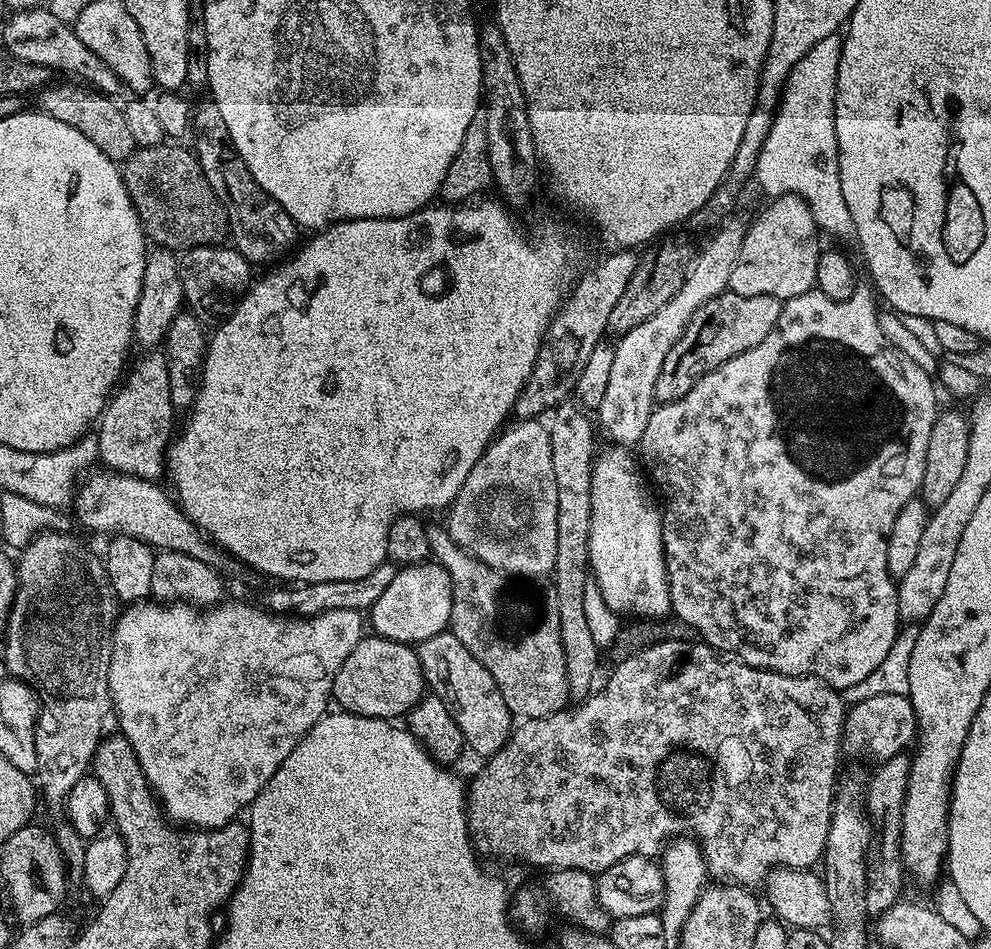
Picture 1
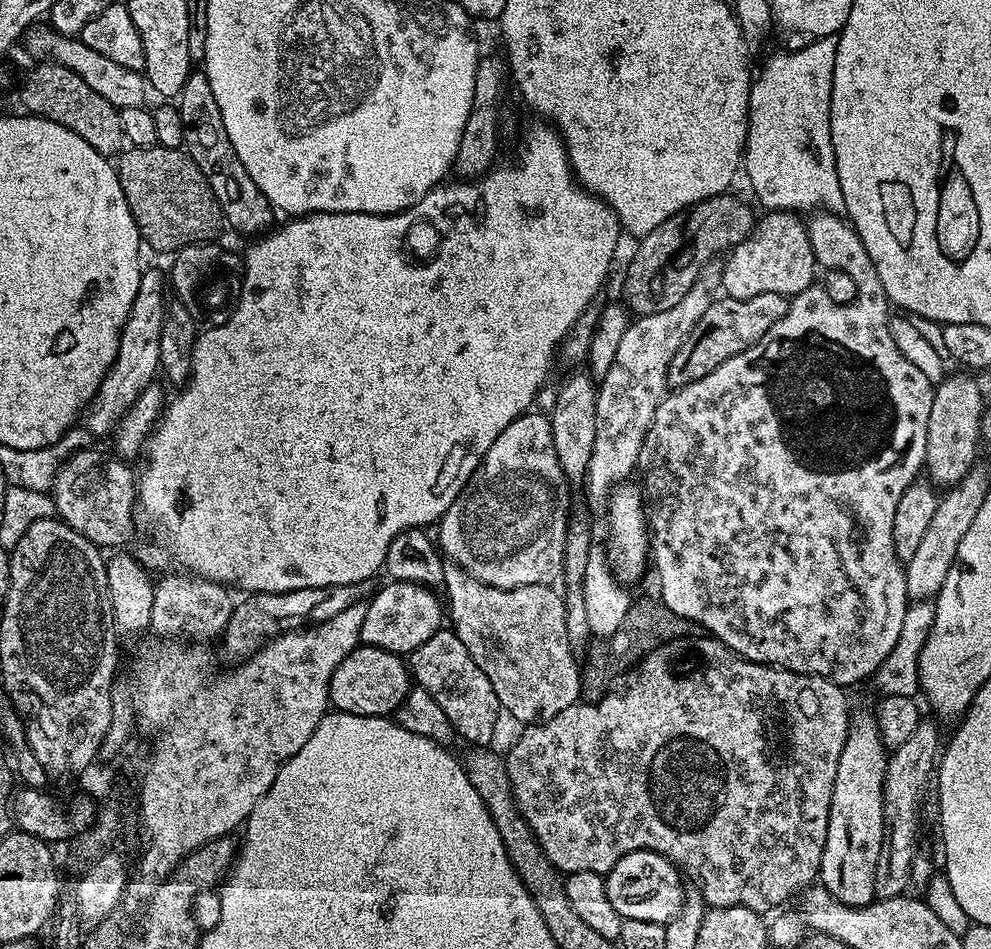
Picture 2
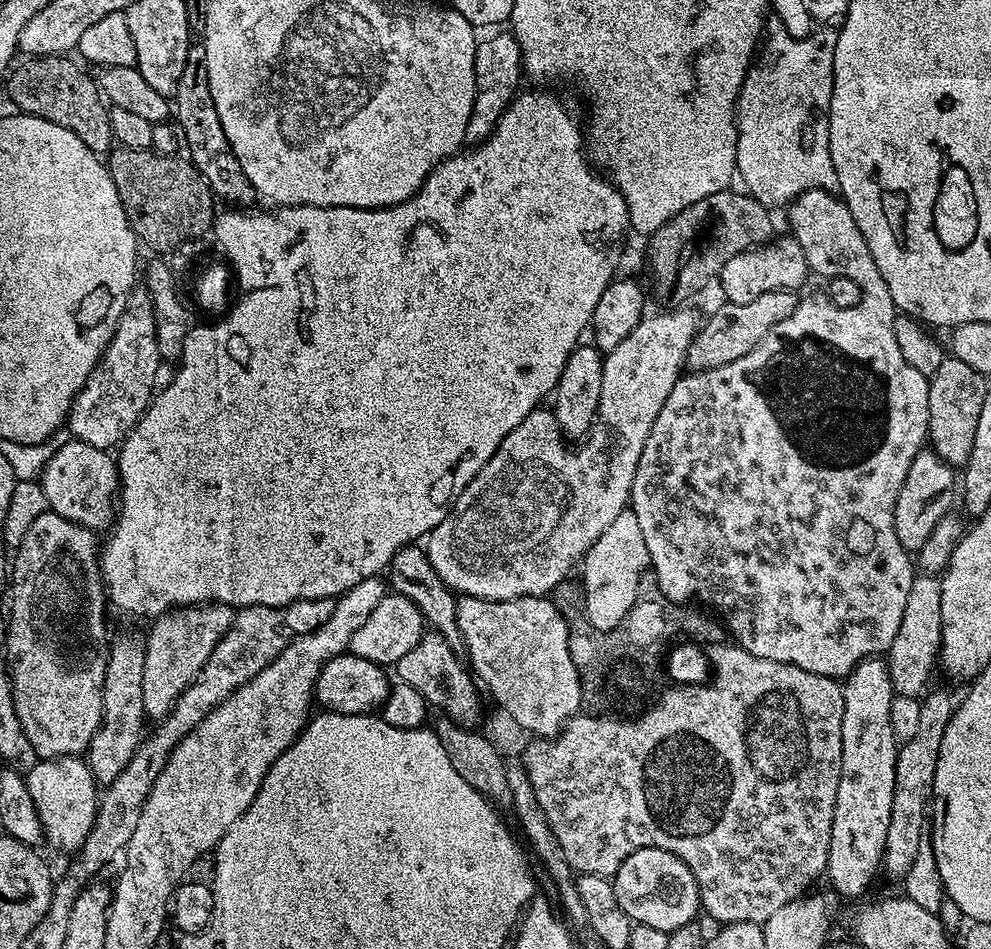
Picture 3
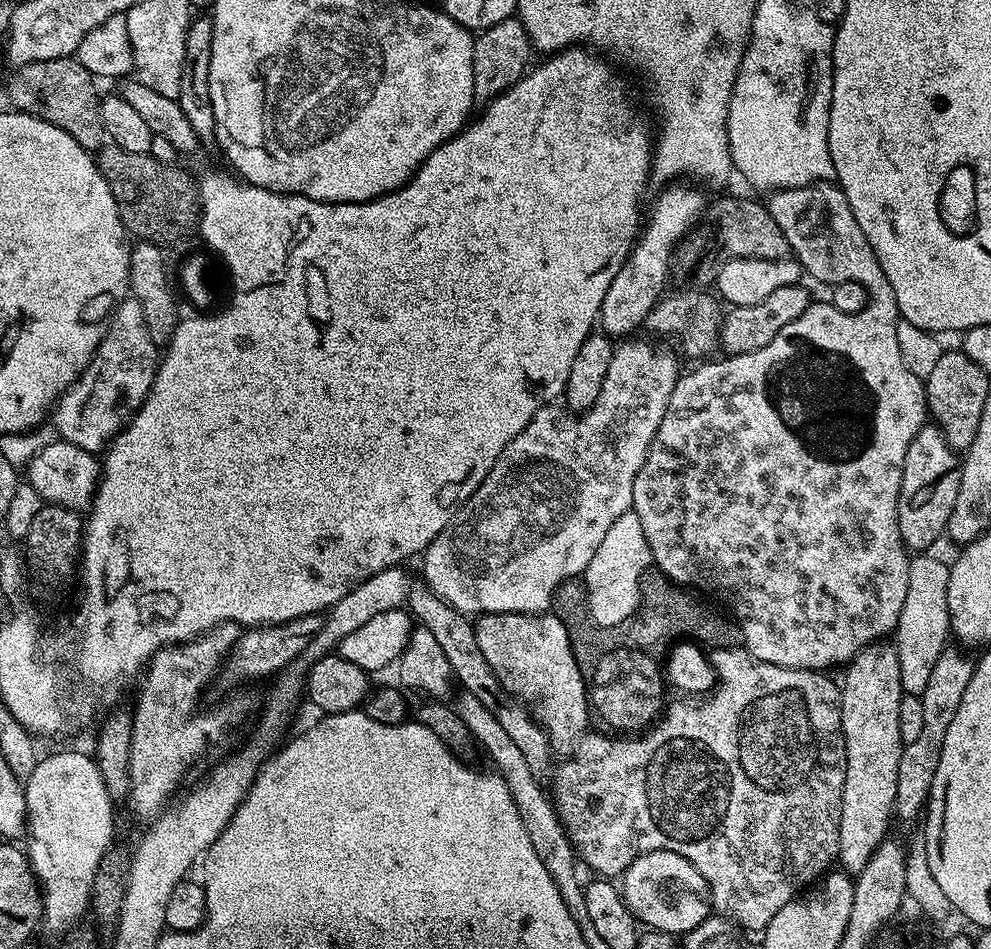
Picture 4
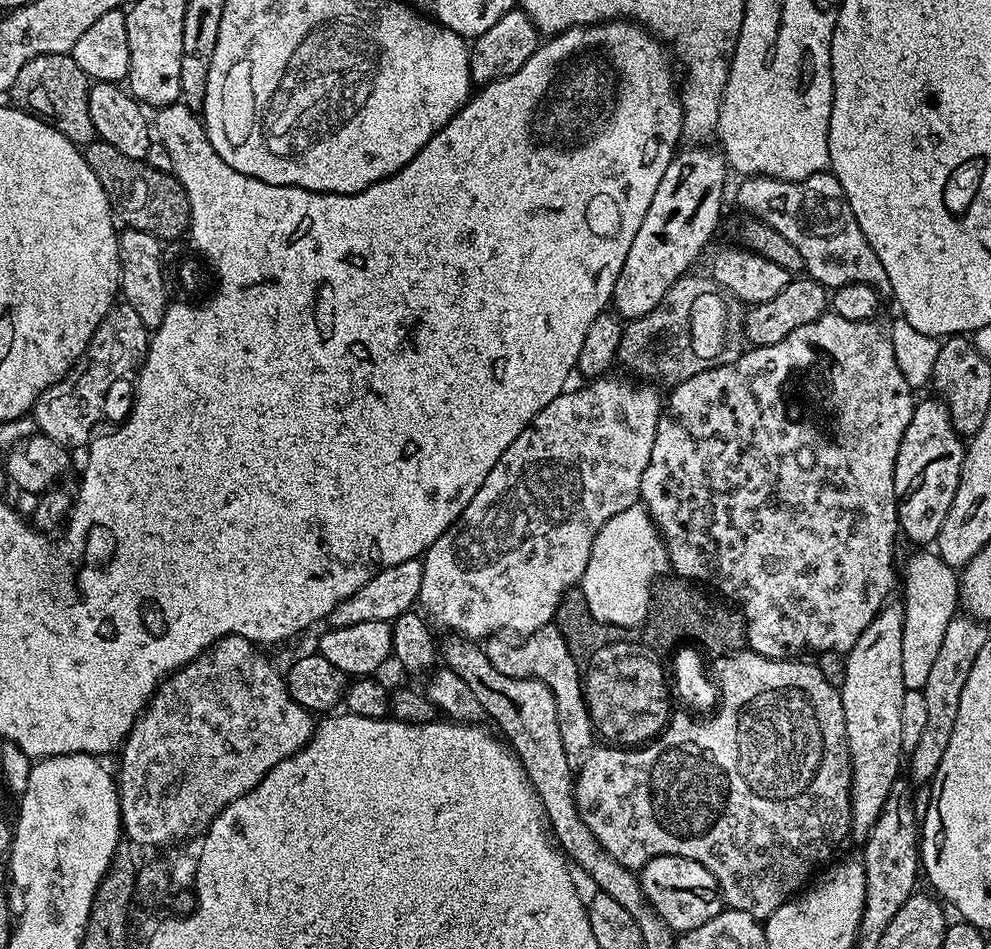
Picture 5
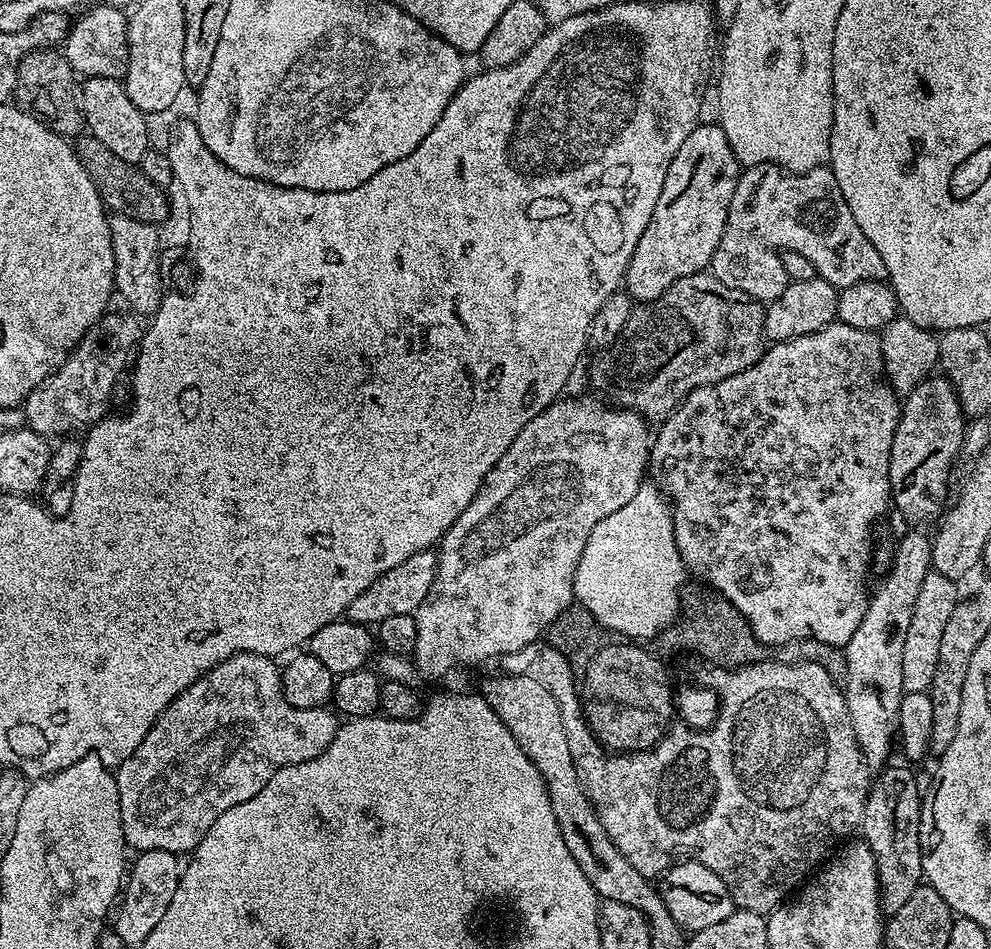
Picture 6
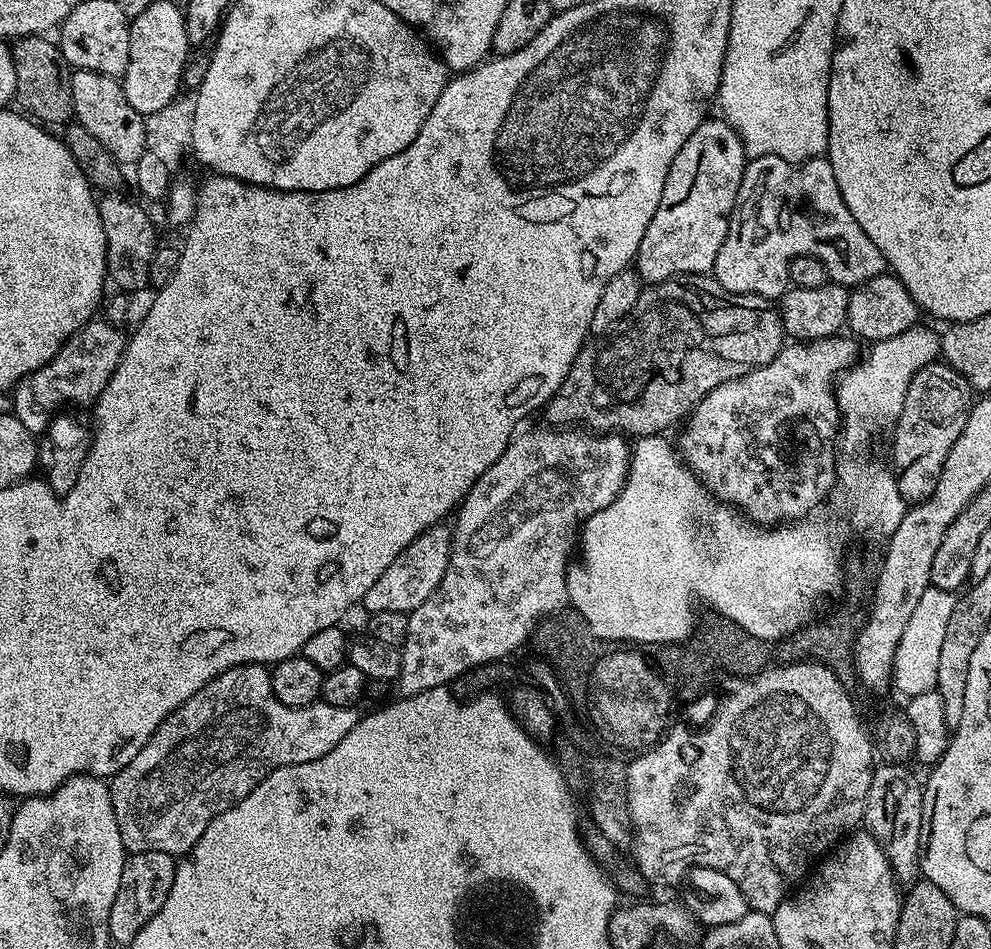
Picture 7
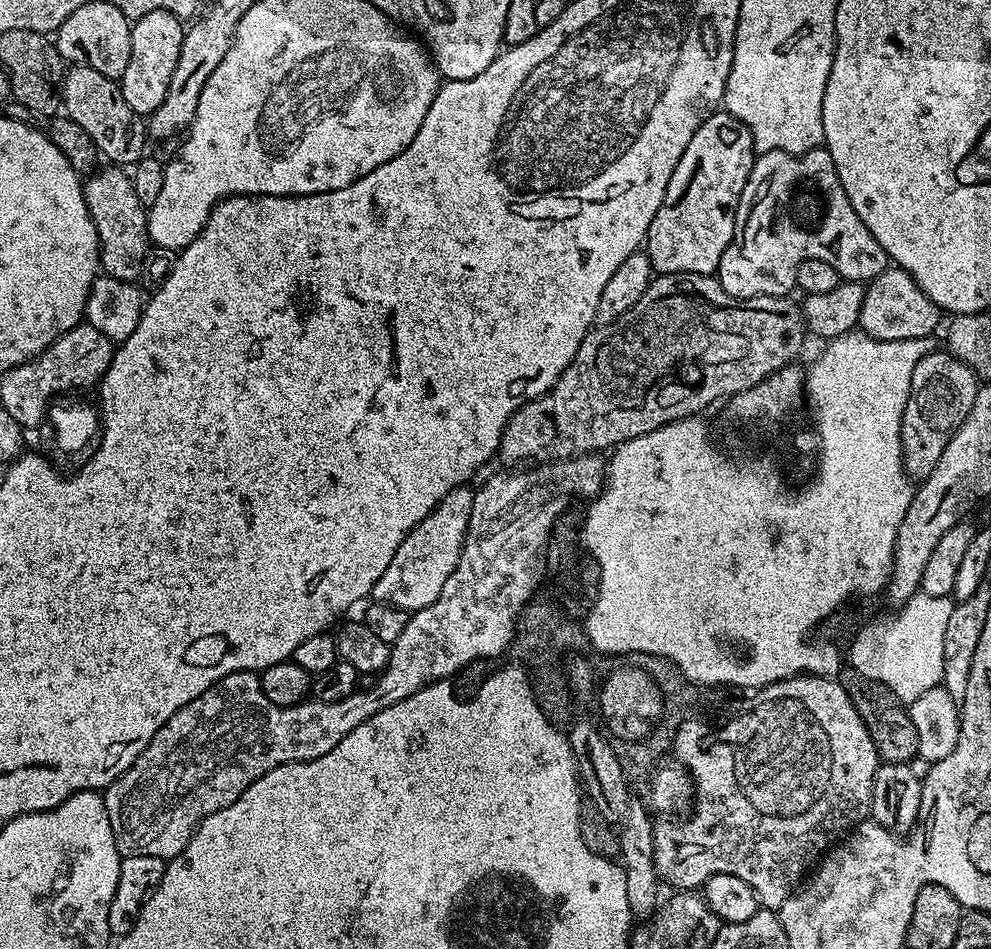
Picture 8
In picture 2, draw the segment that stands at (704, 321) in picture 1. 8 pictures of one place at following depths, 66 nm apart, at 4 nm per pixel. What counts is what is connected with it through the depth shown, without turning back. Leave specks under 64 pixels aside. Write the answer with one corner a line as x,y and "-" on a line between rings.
754,294
754,298
735,300
729,296
713,299
712,304
698,318
694,330
682,342
682,346
674,354
668,367
668,382
673,389
684,388
690,382
698,382
698,378
706,378
710,370
722,366
726,358
734,358
734,354
742,354
742,350
752,348
763,338
778,319
786,314
789,297
782,294

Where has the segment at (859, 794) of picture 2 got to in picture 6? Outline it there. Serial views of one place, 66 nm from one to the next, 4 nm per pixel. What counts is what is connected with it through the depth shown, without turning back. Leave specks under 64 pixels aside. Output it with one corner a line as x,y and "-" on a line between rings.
924,530
908,531
912,532
901,538
900,545
892,556
892,569
885,574
884,581
877,588
875,585
858,630
854,630
850,642
843,647
846,658
846,678
842,682
844,701
864,763
872,770
883,769
889,763
888,755
891,754
892,748
894,752
894,741
898,736
898,710
902,706
905,694
902,682
902,650
906,646
906,630
910,630
910,620
914,615
918,592
932,566
932,541
929,533
924,533

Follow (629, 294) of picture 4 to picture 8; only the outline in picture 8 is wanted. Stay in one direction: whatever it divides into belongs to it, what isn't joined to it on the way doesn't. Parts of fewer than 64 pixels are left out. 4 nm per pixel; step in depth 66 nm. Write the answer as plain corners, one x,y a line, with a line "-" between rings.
717,110
698,126
690,146
678,158
666,198
650,222
646,251
652,271
697,272
713,275
720,267
720,259
734,238
735,211
739,196
750,178
754,153
750,130
730,113

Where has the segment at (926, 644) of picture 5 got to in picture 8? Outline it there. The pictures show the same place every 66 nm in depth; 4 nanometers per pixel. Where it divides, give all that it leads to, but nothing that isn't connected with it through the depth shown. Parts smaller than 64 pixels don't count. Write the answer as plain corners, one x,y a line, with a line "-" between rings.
916,593
905,604
899,605
897,612
900,613
889,624
865,623
851,637
852,649
846,652
847,663
866,674
868,680
876,680
889,688
901,704
912,704
919,695
943,683
943,639
947,619
955,605
949,596

